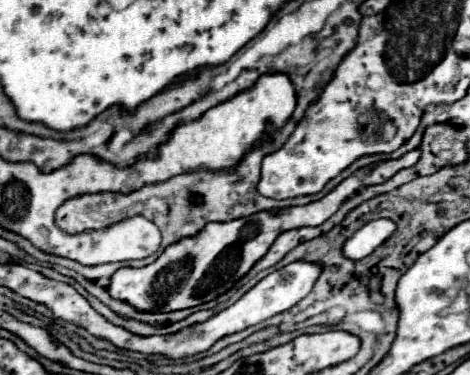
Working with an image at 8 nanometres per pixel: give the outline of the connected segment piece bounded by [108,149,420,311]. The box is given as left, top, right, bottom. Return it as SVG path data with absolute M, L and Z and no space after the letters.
M412 149L404 153L398 159L380 161L372 169L364 167L358 169L354 175L338 183L328 195L322 199L298 205L298 207L284 207L276 211L258 211L256 215L248 215L248 219L232 219L228 223L206 223L204 231L200 235L180 239L180 243L172 243L172 247L166 247L164 253L146 267L122 267L118 269L108 285L108 291L116 299L124 299L136 309L142 311L176 311L186 309L194 305L202 305L220 293L228 291L242 275L250 271L250 267L266 255L278 233L304 227L304 225L320 225L328 217L332 217L338 207L352 197L356 191L378 185L396 175L404 167L412 167L420 159L420 149Z

